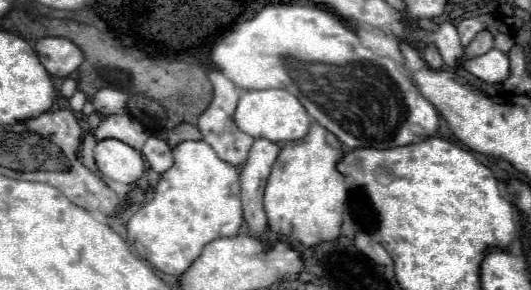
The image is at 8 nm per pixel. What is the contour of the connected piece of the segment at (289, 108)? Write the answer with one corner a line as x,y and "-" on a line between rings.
253,90
239,98
235,110
235,124
239,130
253,138
267,138
271,142
293,142
305,138
311,126
311,118
301,102
287,90

